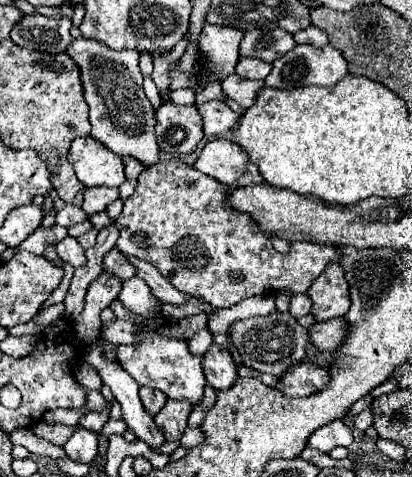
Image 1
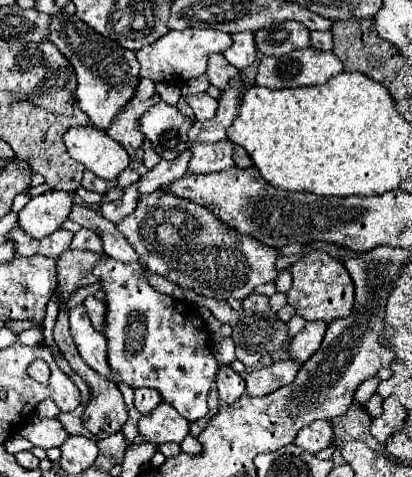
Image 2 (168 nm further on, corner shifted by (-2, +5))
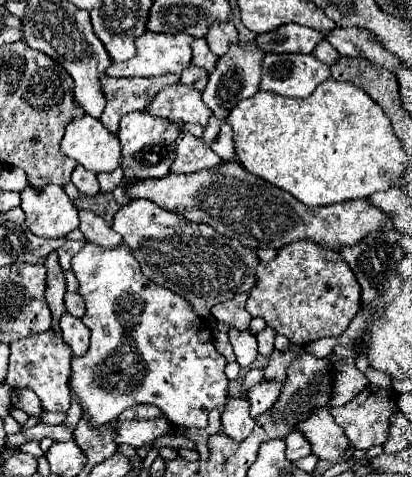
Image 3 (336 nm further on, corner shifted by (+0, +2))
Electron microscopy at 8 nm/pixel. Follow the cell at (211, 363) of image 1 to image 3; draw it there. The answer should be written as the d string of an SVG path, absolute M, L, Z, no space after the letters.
M229 398L221 414L225 434L237 442L245 440L255 426L255 420L249 416L249 402L245 398Z

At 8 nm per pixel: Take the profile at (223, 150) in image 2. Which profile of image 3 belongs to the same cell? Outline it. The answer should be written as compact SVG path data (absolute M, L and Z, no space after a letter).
M181 132L175 142L175 162L171 164L171 172L199 172L205 168L213 168L223 160L209 148L205 142L195 138L189 132Z

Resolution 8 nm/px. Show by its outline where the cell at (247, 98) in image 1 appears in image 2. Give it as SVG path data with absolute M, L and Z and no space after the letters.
M211 55L207 77L213 87L217 87L217 89L229 87L231 79L235 79L237 75L239 75L239 69L231 67L231 63L227 63L227 59L223 55Z

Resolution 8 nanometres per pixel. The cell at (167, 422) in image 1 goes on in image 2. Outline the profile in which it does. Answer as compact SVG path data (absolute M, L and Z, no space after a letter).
M161 403L159 407L155 407L155 411L141 417L139 433L147 441L157 445L169 441L181 443L189 433L189 423L175 411L175 407L171 407L169 403Z

